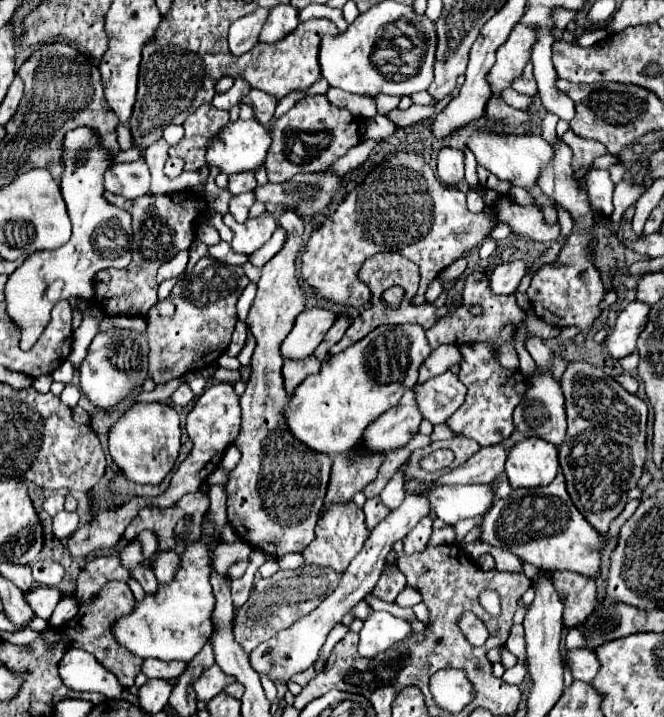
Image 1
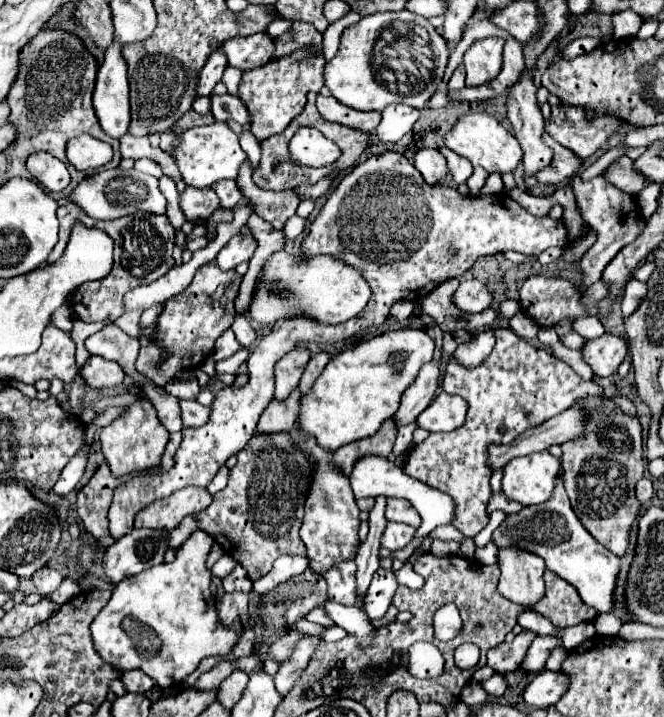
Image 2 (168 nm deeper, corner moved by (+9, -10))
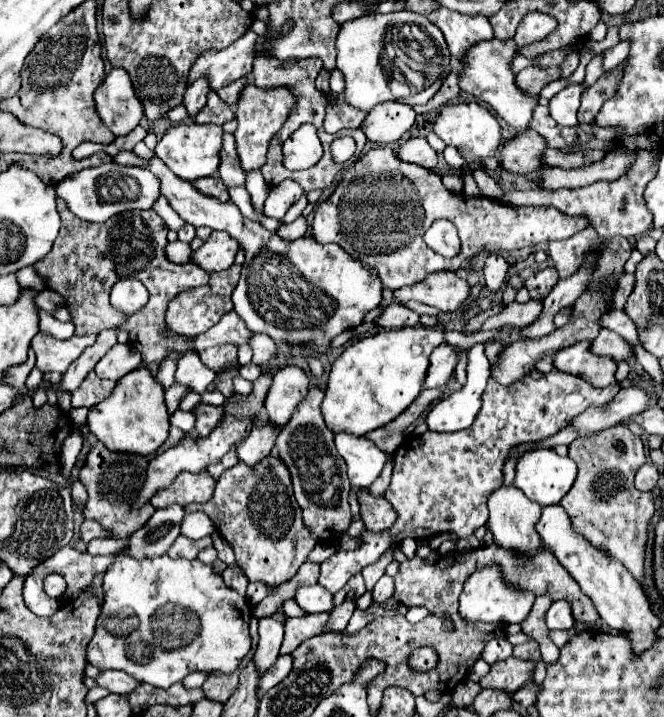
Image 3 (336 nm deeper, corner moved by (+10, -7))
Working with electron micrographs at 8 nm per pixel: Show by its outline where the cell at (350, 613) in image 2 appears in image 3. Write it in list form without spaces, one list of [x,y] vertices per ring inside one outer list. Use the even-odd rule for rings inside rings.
[[[320,585],[302,587],[296,593],[296,603],[306,613],[330,613],[334,609],[334,595]]]

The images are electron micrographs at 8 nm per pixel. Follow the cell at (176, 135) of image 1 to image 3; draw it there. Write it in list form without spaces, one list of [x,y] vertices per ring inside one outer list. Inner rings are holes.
[[[178,123],[170,127],[156,145],[158,159],[164,161],[172,173],[186,181],[196,181],[200,177],[210,177],[218,173],[220,167],[220,147],[222,147],[222,127],[220,125],[198,125],[198,123]]]

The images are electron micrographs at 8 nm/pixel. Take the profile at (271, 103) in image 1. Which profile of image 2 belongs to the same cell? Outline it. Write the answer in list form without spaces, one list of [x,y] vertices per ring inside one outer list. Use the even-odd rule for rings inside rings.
[[[211,94],[211,108],[209,108],[211,116],[217,120],[217,122],[229,122],[229,120],[235,120],[243,126],[249,124],[249,112],[245,110],[245,104],[233,96],[233,94],[225,94],[225,96],[217,96],[217,94]]]

